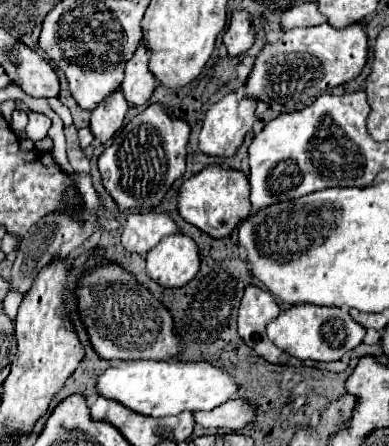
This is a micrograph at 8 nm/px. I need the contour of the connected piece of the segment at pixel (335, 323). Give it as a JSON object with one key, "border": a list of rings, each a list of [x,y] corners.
{"border":[[[294,305],[290,307],[288,311],[280,313],[270,325],[268,325],[268,337],[270,341],[290,353],[292,357],[298,357],[298,359],[314,359],[314,361],[338,361],[344,353],[352,351],[354,347],[358,347],[364,339],[364,333],[366,329],[362,325],[358,325],[350,315],[348,315],[348,309],[338,309],[338,307],[314,307],[314,305]]]}

